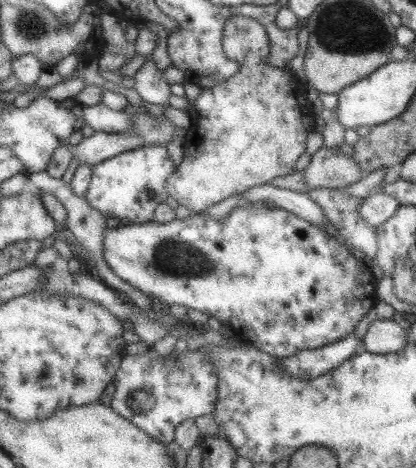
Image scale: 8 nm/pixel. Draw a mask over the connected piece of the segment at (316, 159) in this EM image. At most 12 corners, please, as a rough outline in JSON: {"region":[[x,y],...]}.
{"region":[[320,147],[301,172],[306,188],[345,188],[364,173],[350,156]]}

